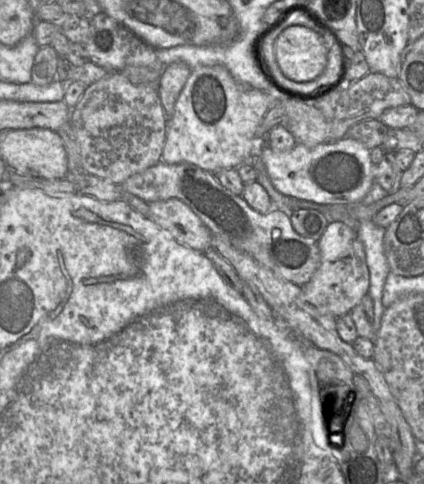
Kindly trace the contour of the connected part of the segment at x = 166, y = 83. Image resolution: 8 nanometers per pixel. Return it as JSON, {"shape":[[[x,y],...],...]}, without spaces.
{"shape":[[[175,62],[165,66],[158,83],[158,93],[167,118],[173,115],[175,103],[190,72],[191,68],[184,62]]]}

